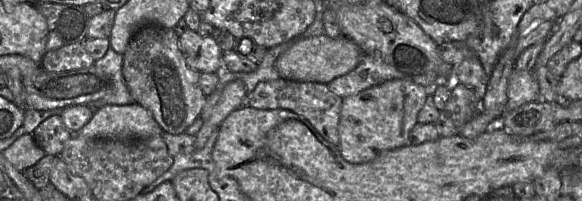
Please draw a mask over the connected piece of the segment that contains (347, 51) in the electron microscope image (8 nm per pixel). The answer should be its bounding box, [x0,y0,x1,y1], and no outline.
[275,34,362,85]

